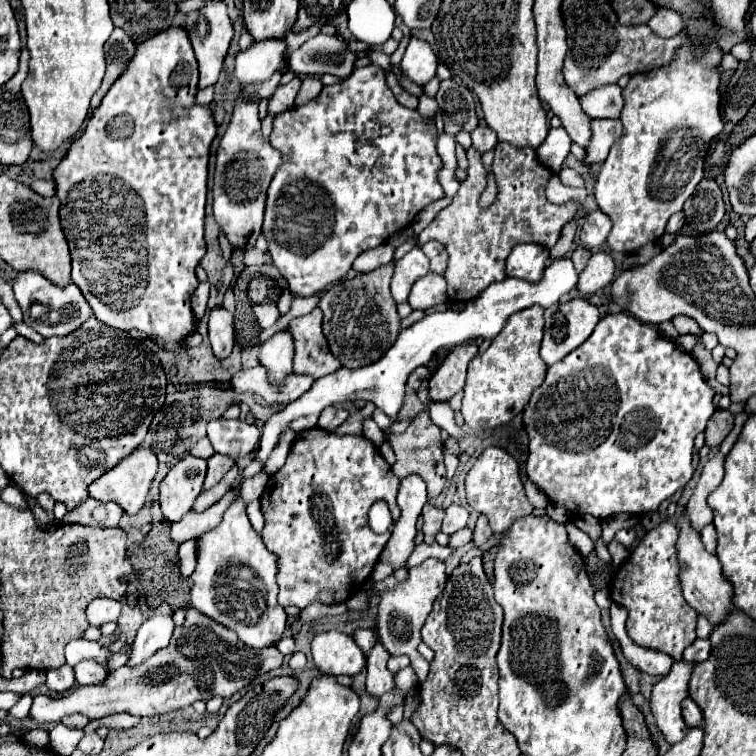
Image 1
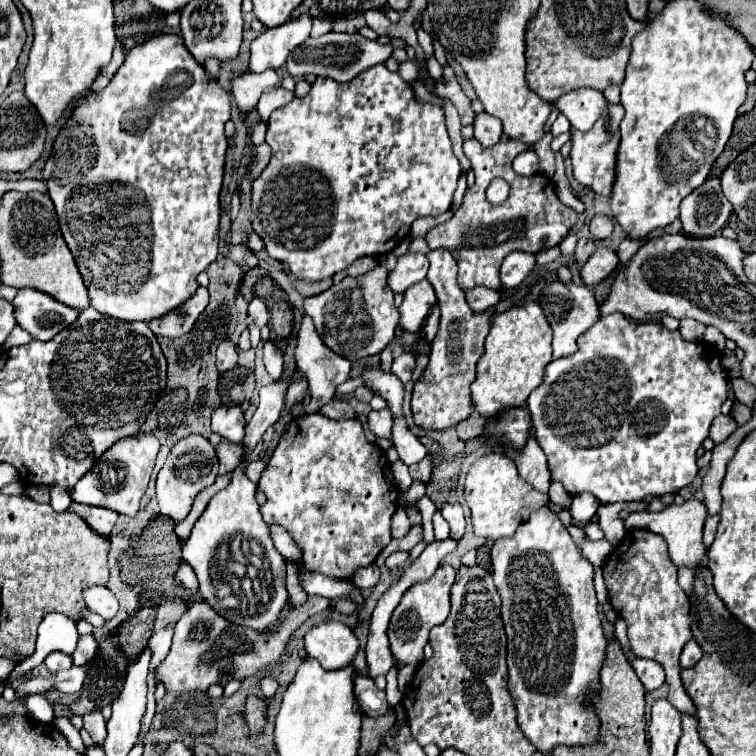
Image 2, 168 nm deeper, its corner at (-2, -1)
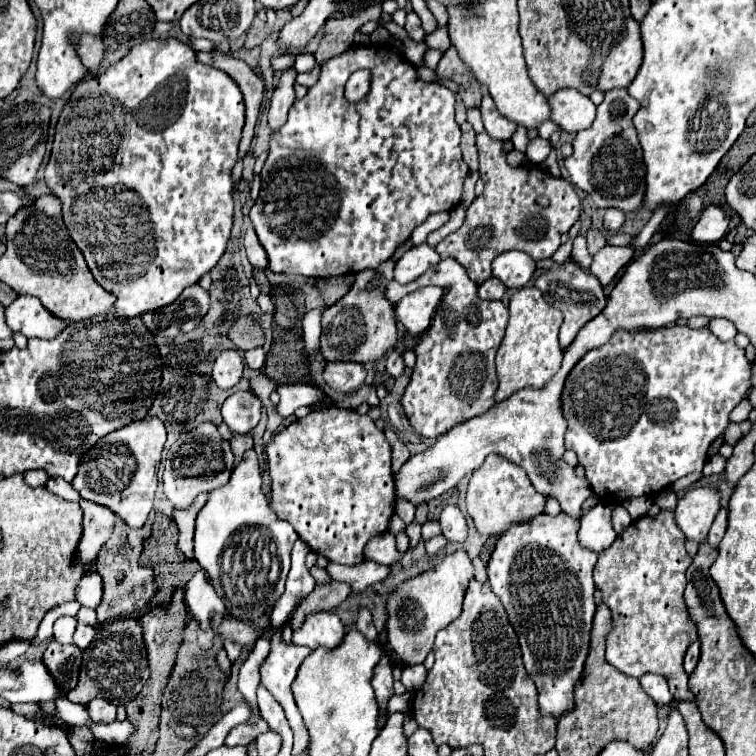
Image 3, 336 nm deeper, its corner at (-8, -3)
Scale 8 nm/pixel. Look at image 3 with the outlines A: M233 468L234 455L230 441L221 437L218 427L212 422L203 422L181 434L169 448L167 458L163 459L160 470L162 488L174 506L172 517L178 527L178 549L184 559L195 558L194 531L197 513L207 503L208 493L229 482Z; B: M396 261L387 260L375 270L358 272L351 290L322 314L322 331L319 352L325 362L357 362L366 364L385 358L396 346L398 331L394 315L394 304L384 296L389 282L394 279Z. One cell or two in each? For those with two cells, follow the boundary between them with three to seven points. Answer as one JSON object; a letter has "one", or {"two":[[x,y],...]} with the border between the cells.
{"A":{"two":[[207,493],[199,493],[186,507],[174,508]]},"B":"one"}

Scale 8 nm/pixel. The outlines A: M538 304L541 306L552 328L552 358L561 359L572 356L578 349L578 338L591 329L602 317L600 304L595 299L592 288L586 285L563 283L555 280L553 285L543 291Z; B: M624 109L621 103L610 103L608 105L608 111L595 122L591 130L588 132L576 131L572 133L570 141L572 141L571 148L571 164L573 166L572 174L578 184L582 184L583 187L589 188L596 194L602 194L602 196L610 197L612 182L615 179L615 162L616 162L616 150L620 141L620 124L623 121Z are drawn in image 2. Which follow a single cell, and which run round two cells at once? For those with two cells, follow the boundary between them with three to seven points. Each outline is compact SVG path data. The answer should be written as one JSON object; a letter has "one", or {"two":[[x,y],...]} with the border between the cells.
{"A":"one","B":"one"}

